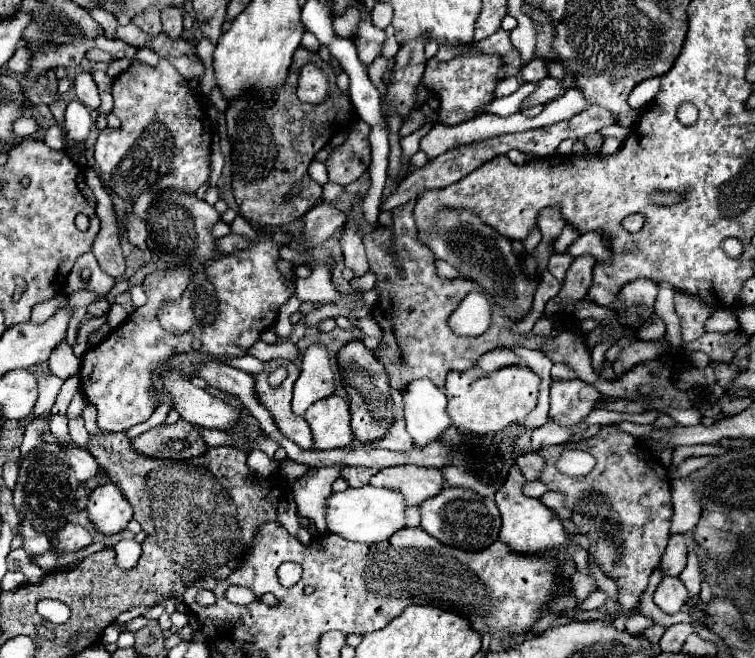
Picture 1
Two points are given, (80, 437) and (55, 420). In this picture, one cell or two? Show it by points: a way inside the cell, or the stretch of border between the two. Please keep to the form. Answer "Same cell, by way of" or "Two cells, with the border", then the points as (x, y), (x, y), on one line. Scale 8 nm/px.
Two cells, with the border (70, 417), (68, 419), (67, 426), (68, 431), (70, 432), (71, 440)

